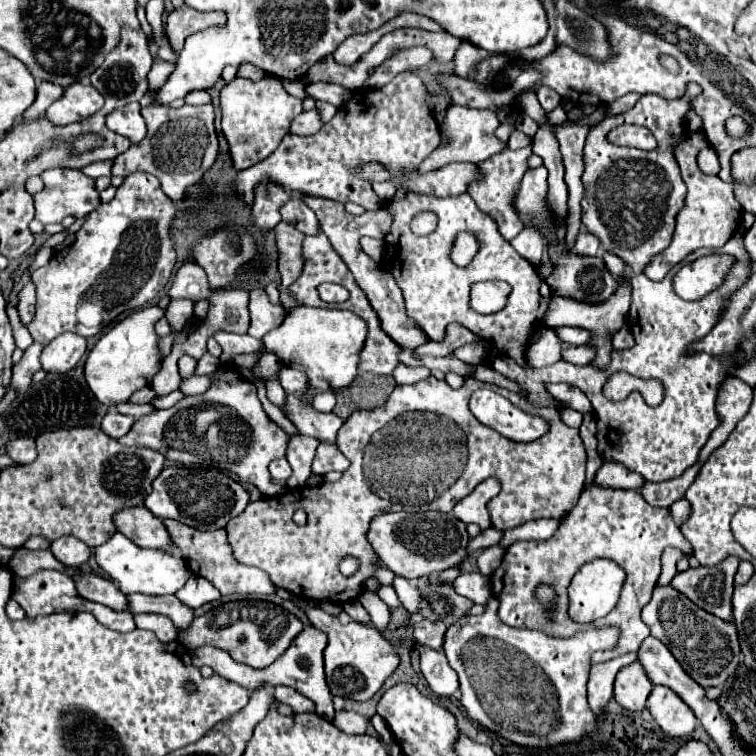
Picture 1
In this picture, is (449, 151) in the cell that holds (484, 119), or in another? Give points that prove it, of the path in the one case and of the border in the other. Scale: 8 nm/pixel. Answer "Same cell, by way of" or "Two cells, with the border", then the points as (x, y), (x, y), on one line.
Same cell, by way of (466, 130)

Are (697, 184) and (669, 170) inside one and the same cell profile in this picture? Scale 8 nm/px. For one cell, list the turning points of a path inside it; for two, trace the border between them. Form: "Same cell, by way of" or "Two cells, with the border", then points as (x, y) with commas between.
Two cells, with the border (658, 254), (672, 243), (677, 215), (684, 208), (687, 186), (681, 175), (675, 149), (677, 145), (688, 139), (692, 133)

